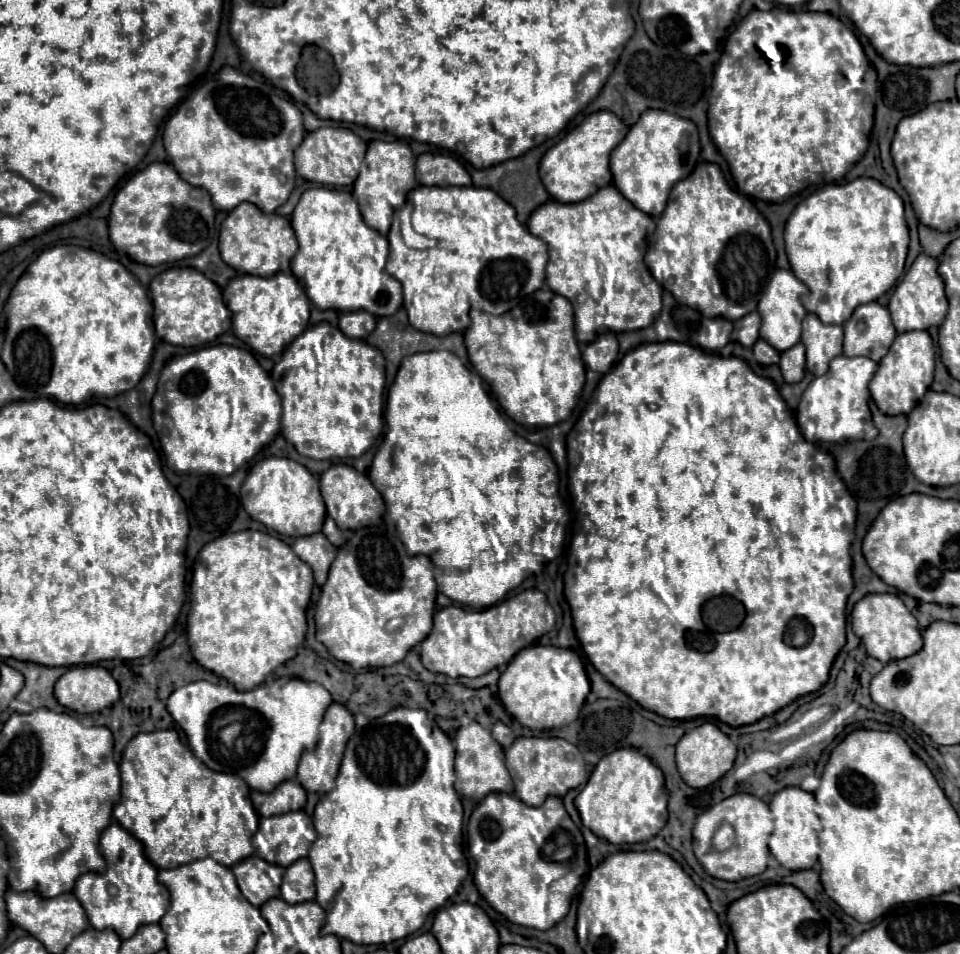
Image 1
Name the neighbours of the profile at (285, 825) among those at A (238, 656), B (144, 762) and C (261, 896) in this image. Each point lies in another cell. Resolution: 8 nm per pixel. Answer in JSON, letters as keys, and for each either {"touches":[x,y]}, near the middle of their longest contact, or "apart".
{"A":"apart","B":{"touches":[253,845]},"C":{"touches":[269,861]}}

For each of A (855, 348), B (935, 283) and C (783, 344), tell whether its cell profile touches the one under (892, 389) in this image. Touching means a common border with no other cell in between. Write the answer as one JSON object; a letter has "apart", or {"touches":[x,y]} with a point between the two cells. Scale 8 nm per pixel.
{"A":{"touches":[889,347]},"B":{"touches":[912,330]},"C":"apart"}

